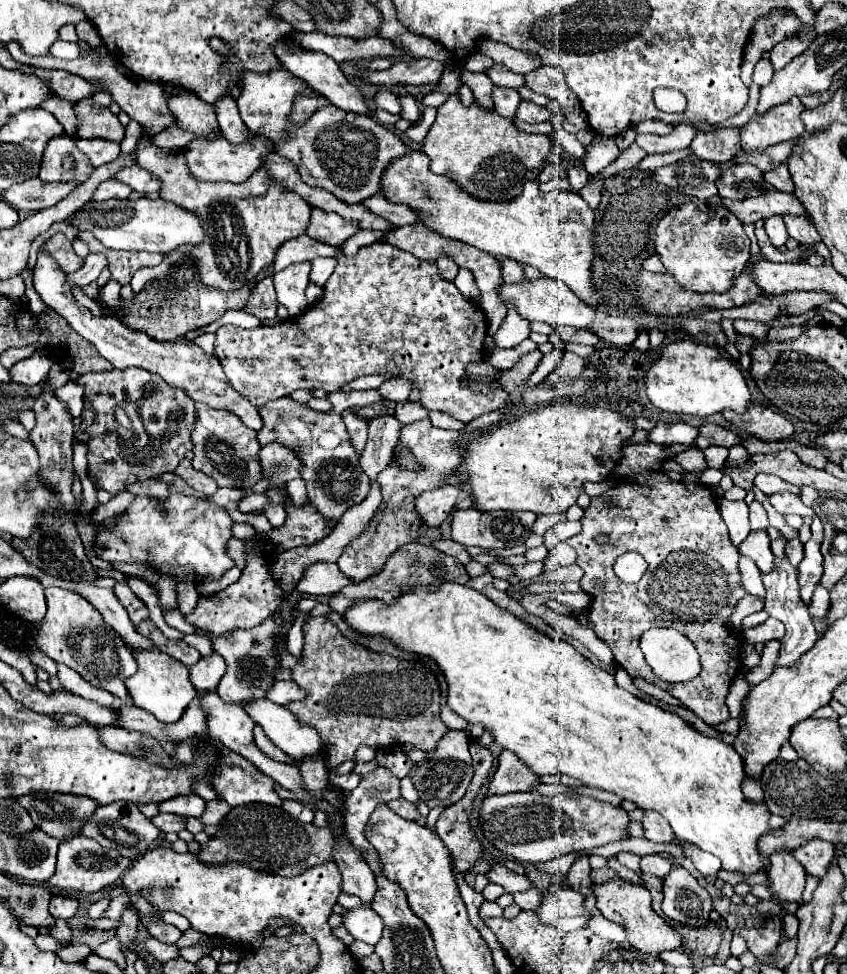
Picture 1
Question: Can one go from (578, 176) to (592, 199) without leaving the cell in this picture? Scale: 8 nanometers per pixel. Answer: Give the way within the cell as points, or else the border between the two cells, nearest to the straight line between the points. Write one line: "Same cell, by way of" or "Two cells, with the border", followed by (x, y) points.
Two cells, with the border (579, 193), (579, 190), (581, 190), (581, 188), (583, 188), (585, 184), (591, 182), (591, 178)

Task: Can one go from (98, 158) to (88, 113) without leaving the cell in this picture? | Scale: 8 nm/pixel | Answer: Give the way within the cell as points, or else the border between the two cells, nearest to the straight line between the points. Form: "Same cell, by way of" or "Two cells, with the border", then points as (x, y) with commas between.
Two cells, with the border (78, 139), (97, 137), (114, 140), (115, 142), (120, 143)

